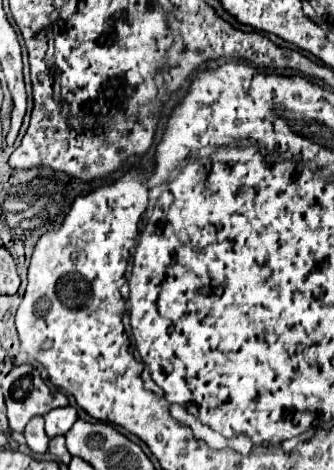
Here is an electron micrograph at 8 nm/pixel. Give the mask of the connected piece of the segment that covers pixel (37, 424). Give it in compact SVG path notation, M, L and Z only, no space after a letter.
M35 416L29 420L29 424L23 430L23 436L27 440L27 446L37 452L37 454L45 454L47 446L49 446L49 438L43 430L43 416Z

